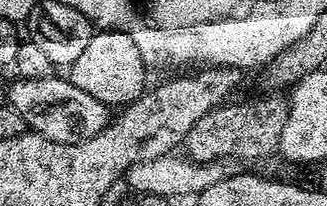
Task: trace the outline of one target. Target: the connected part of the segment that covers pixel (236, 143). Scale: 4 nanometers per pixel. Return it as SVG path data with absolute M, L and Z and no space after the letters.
M266 93L260 99L247 99L244 103L228 102L213 109L189 129L185 140L186 158L194 163L222 163L236 159L239 163L251 163L266 155L275 155L279 149L281 129L285 127L287 99L279 93Z

